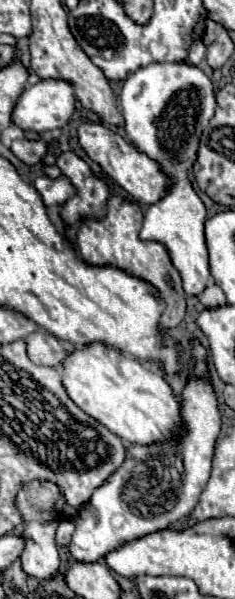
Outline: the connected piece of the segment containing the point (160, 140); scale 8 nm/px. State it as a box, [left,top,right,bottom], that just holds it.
[119,63,215,295]

